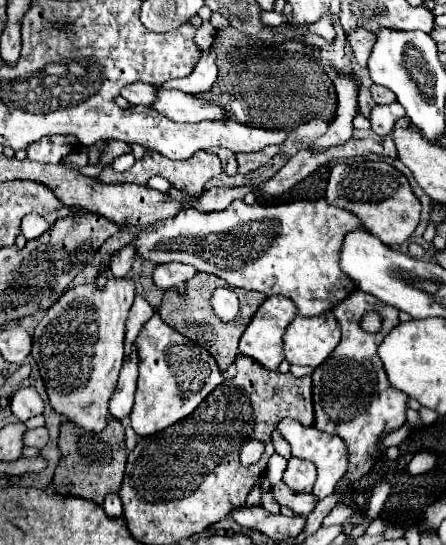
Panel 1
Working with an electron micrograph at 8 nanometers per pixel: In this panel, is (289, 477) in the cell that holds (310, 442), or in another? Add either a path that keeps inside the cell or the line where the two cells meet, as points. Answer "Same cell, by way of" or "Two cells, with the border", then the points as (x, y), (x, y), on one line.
Two cells, with the border (292, 456), (308, 459), (316, 465), (318, 475), (312, 492)

